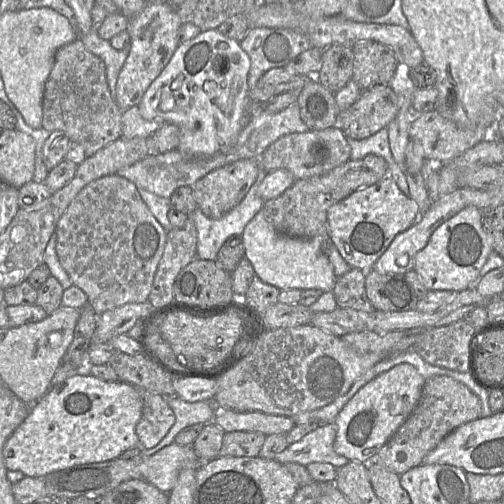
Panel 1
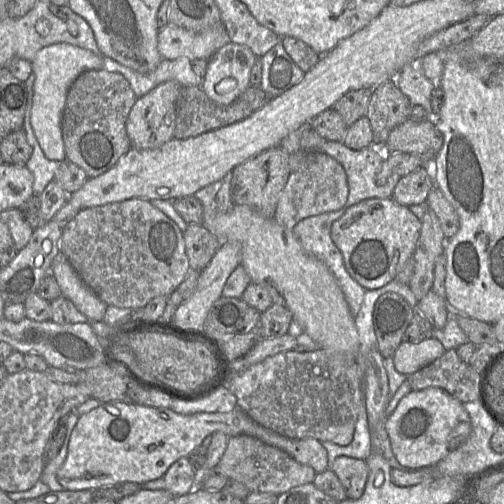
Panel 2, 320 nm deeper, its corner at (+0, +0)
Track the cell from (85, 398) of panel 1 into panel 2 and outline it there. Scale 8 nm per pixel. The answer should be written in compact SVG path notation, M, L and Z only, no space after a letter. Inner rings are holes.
M110 401L101 403L90 412L79 416L69 438L66 459L57 472L57 479L65 490L94 491L124 482L163 478L175 461L188 457L207 436L216 432L222 432L228 437L254 437L284 451L298 463L310 466L316 473L328 469L327 451L320 441L284 437L259 425L238 407L227 413L181 415L170 408Z

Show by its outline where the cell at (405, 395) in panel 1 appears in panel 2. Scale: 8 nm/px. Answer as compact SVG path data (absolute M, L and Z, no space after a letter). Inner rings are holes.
M430 387L420 391L412 390L405 395L393 413L386 418L385 429L393 454L400 465L410 469L420 469L436 465L452 450L464 444L471 433L471 421L463 403L440 388Z

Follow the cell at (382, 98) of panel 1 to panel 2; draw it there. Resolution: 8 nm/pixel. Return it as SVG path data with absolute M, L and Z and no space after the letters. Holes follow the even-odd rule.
M408 119L389 133L384 151L414 154L428 164L432 163L442 145L443 135L432 122Z

